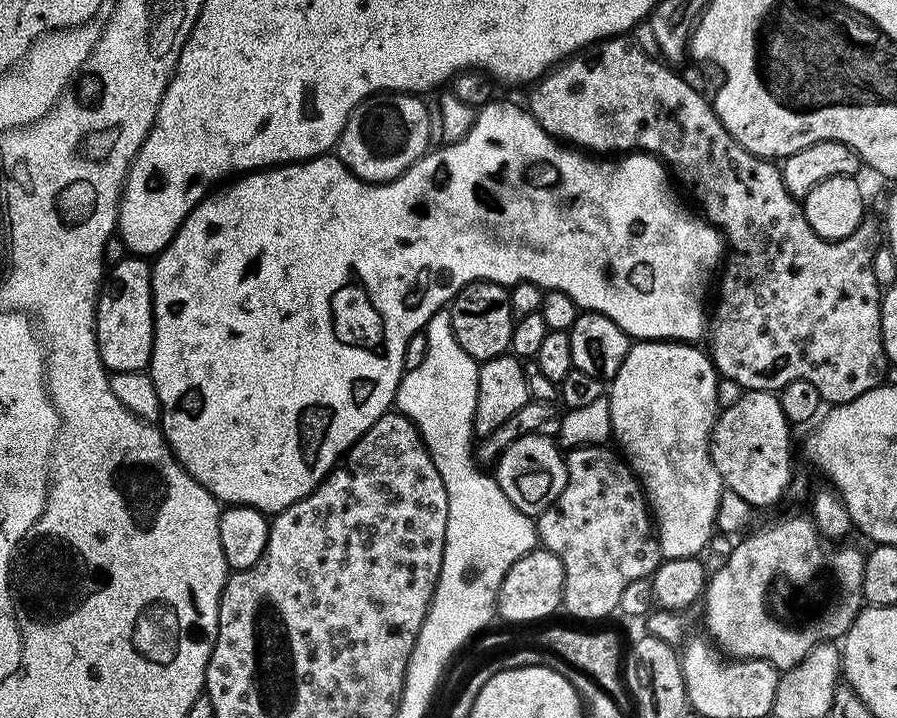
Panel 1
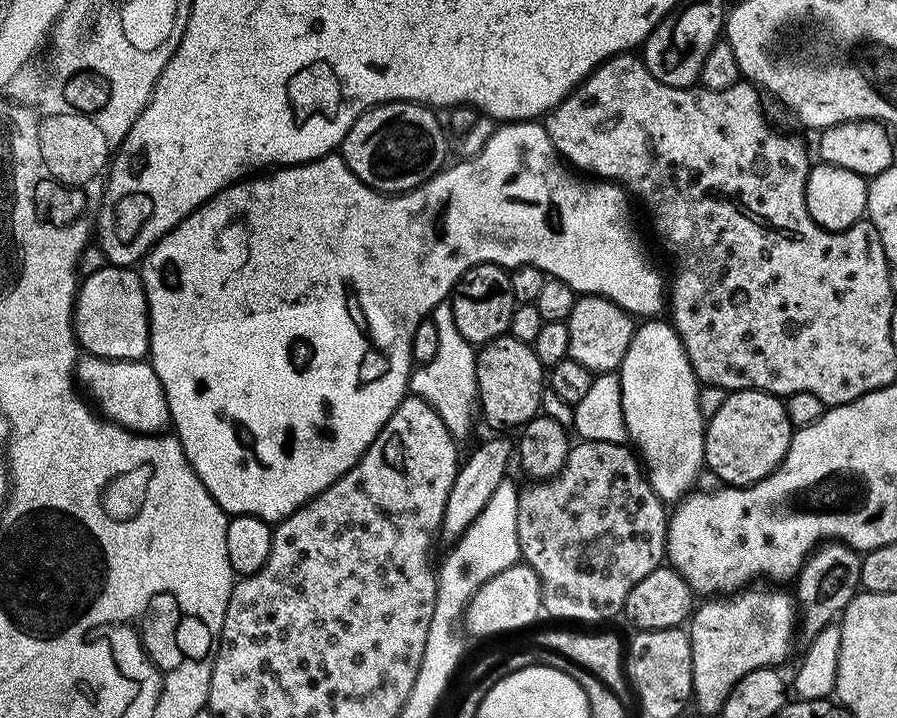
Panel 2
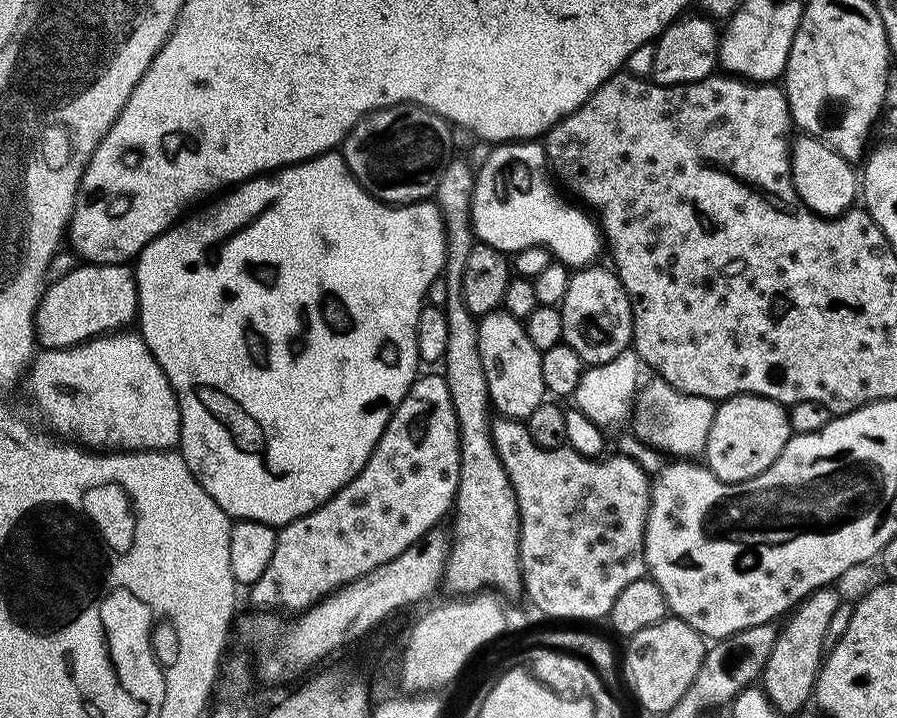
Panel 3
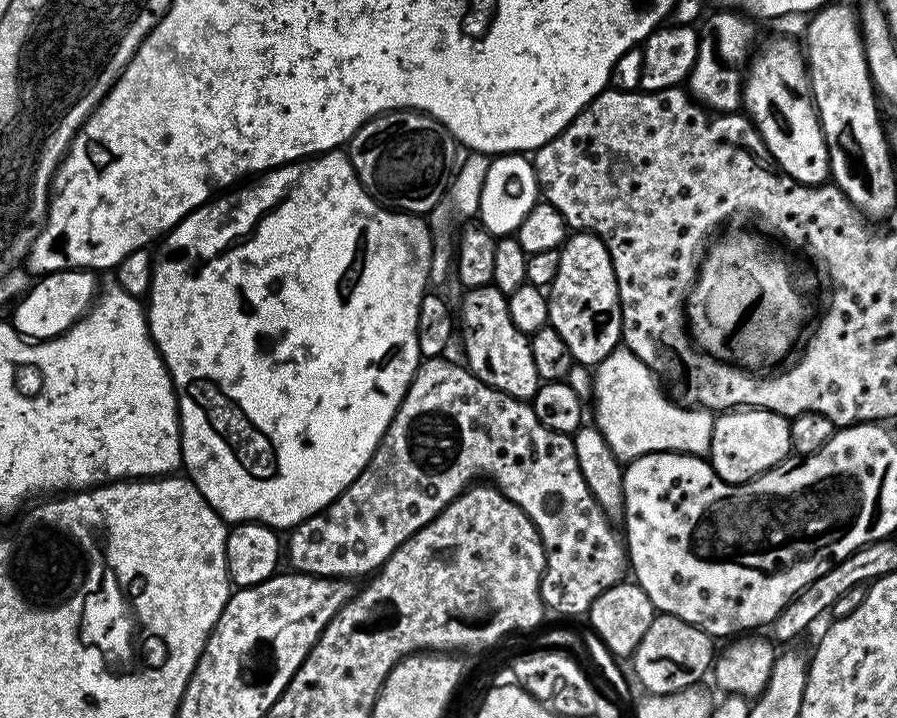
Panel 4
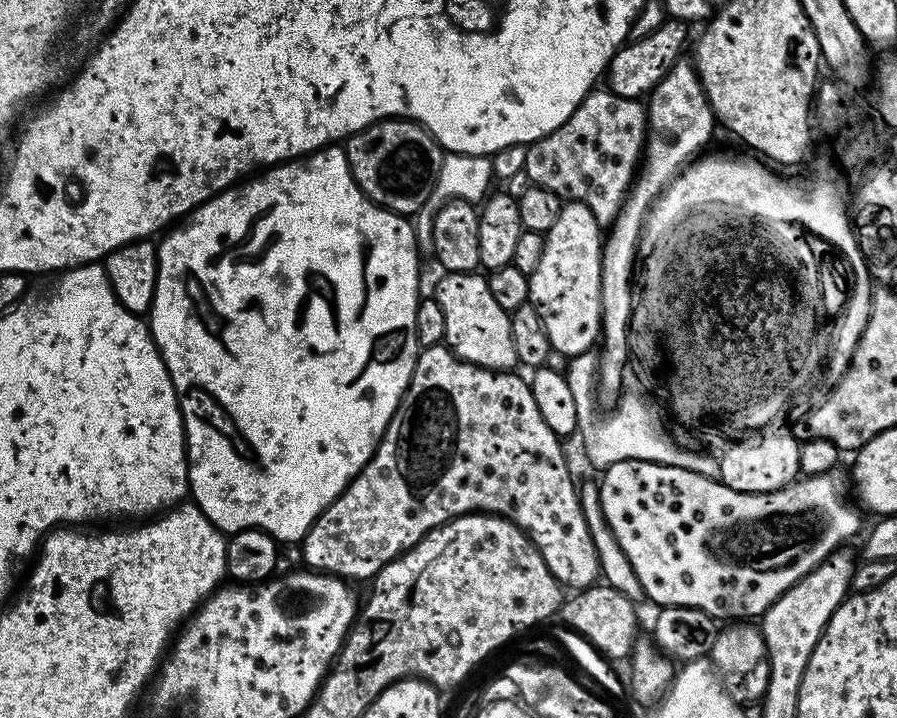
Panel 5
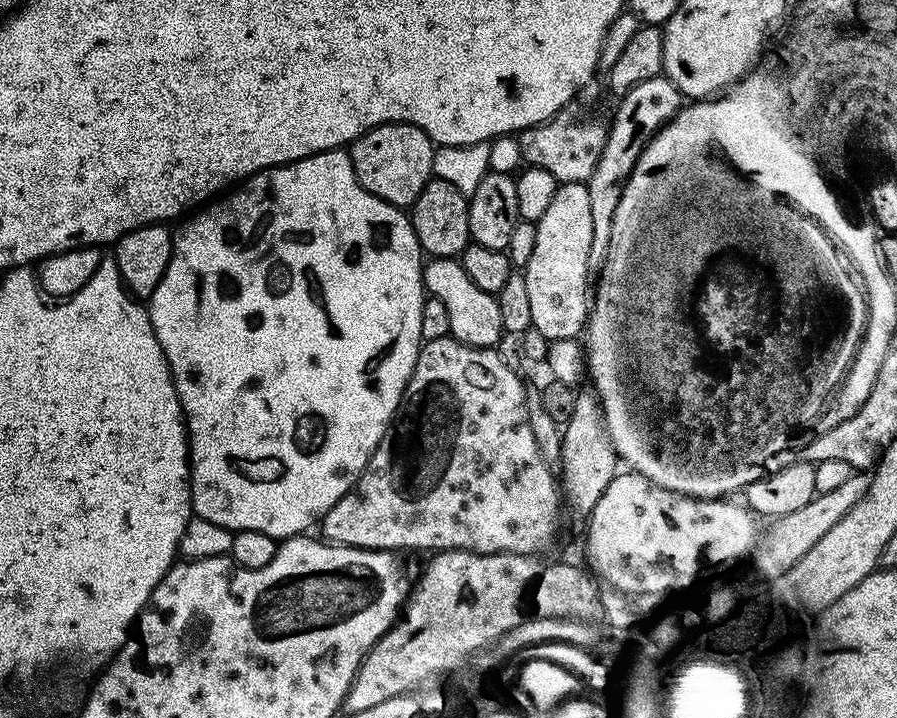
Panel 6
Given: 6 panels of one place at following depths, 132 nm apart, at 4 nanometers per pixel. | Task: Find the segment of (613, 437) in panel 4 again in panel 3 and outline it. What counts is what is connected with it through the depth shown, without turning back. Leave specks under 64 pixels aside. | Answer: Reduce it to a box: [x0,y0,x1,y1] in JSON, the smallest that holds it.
[634,378,710,458]

